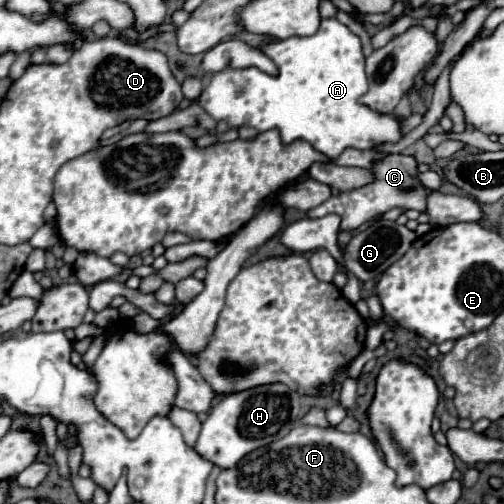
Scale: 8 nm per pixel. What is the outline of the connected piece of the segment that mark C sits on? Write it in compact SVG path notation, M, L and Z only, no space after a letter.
M390 153L382 159L376 159L370 167L374 181L368 185L362 185L358 189L352 191L344 191L338 195L332 195L328 201L324 201L322 205L314 207L308 211L310 219L318 219L324 217L328 213L336 213L342 217L340 221L340 231L352 231L358 229L362 223L370 221L376 215L382 215L386 211L390 211L392 207L400 207L400 209L416 209L420 213L426 211L426 199L432 193L432 189L424 187L418 181L418 163L414 157L410 155L402 155L402 153Z

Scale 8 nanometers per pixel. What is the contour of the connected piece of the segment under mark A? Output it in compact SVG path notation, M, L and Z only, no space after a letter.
M336 17L322 19L318 31L310 37L290 37L284 41L270 39L260 49L276 63L278 75L268 75L260 71L258 67L246 67L246 69L226 67L220 73L214 73L198 99L198 105L214 121L226 121L228 127L232 129L254 127L258 133L278 129L282 143L288 145L298 139L306 141L328 159L336 159L348 147L372 149L380 143L386 143L386 141L394 143L402 137L398 129L398 121L392 115L380 115L378 111L358 101L366 93L366 85L364 87L360 85L360 83L366 83L362 43L360 43L360 37L354 35Z

